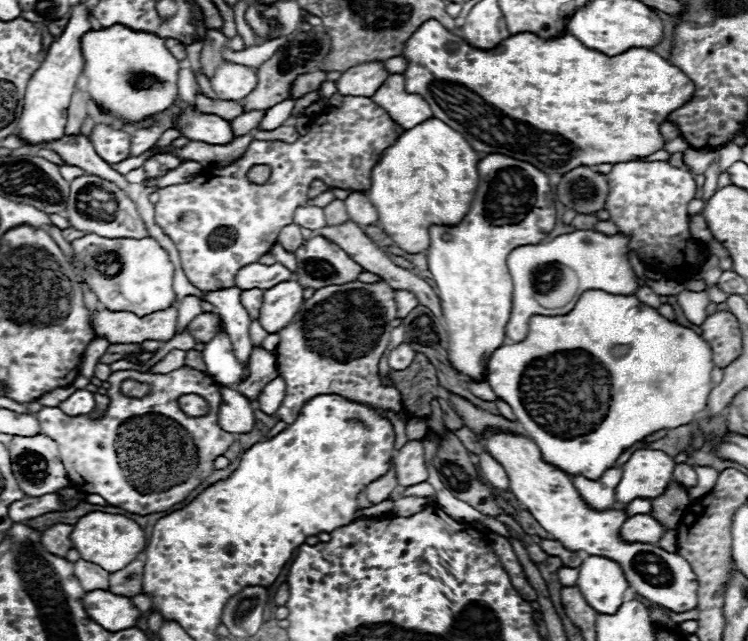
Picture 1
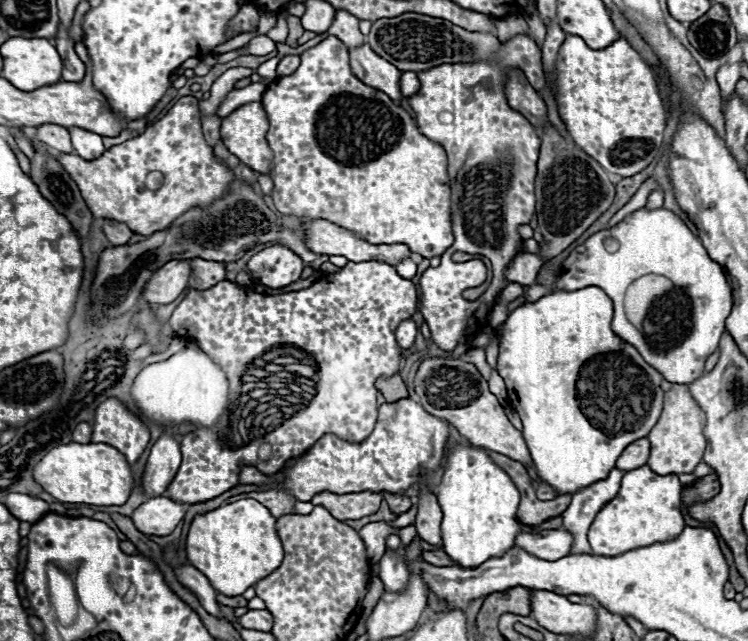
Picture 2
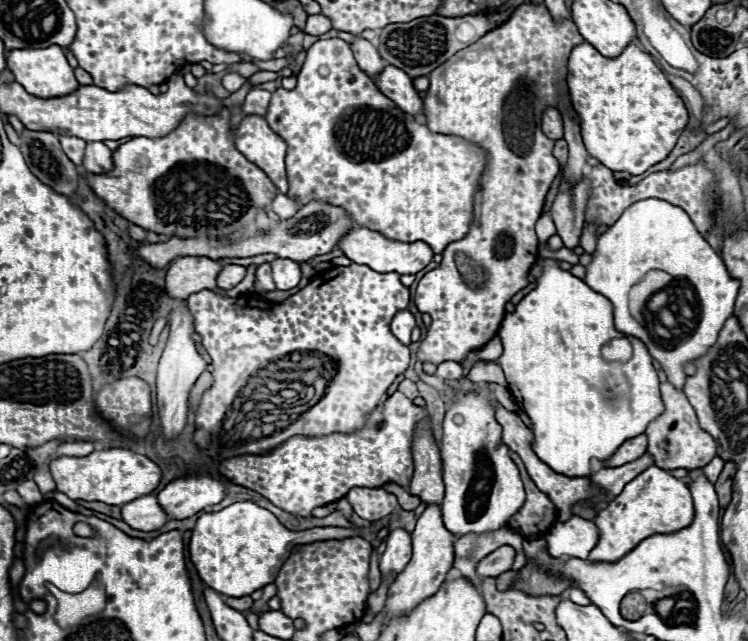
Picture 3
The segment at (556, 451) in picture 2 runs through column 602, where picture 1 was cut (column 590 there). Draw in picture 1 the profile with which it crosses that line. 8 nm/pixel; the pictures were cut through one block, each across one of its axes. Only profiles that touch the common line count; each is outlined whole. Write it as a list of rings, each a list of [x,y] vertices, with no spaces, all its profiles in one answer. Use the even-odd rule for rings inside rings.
[[[584,292],[570,314],[566,314],[566,316],[532,316],[530,324],[528,324],[526,340],[516,342],[516,344],[502,344],[500,348],[496,348],[486,366],[486,382],[490,384],[490,388],[496,392],[496,396],[500,400],[510,404],[516,420],[522,424],[522,428],[526,428],[526,436],[530,436],[538,444],[546,462],[558,466],[560,470],[564,470],[568,474],[582,474],[590,480],[598,480],[598,476],[602,476],[602,472],[606,468],[612,468],[614,462],[618,460],[618,456],[622,452],[626,452],[626,448],[634,446],[638,440],[644,440],[648,434],[654,434],[660,428],[678,428],[678,426],[690,424],[694,420],[694,416],[700,410],[704,410],[708,404],[708,394],[712,390],[712,382],[710,382],[712,368],[714,368],[714,364],[712,364],[710,344],[706,340],[702,340],[702,336],[698,336],[694,330],[684,328],[676,322],[668,322],[656,310],[640,304],[636,296],[610,296],[606,292]],[[614,346],[630,346],[630,354],[626,358],[616,360],[610,354],[610,350]]]

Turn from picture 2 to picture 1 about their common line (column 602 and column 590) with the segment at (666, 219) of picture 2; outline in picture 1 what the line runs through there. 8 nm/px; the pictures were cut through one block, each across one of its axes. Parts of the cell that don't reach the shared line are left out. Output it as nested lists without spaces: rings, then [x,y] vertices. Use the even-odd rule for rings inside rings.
[[[574,230],[570,234],[556,236],[552,242],[516,248],[508,256],[508,264],[506,264],[508,270],[510,270],[510,276],[512,276],[512,284],[514,284],[512,312],[510,312],[510,320],[506,324],[506,338],[510,342],[522,342],[526,338],[526,334],[528,334],[530,316],[534,316],[534,314],[564,316],[564,314],[568,314],[576,306],[578,298],[586,290],[602,290],[602,292],[608,292],[608,294],[614,294],[614,296],[636,294],[638,278],[636,278],[636,274],[634,274],[634,270],[630,266],[630,260],[628,260],[628,250],[630,250],[628,248],[628,240],[630,238],[620,234],[620,232],[616,232],[612,236],[606,236],[606,234],[596,232],[596,230]],[[546,266],[570,268],[578,276],[578,292],[562,308],[544,308],[536,300],[536,276]]]

